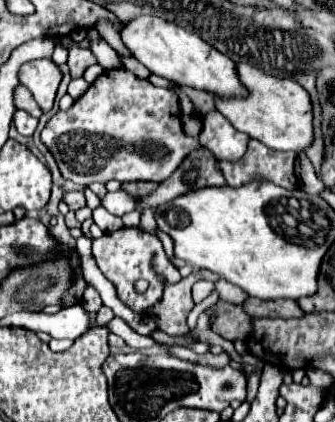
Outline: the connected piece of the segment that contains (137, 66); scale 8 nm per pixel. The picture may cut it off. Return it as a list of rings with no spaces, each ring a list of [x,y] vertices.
[[[120,54],[119,58],[121,58],[124,68],[133,72],[136,76],[139,76],[139,78],[147,79],[149,74],[151,74],[151,72],[135,58],[123,58]]]

